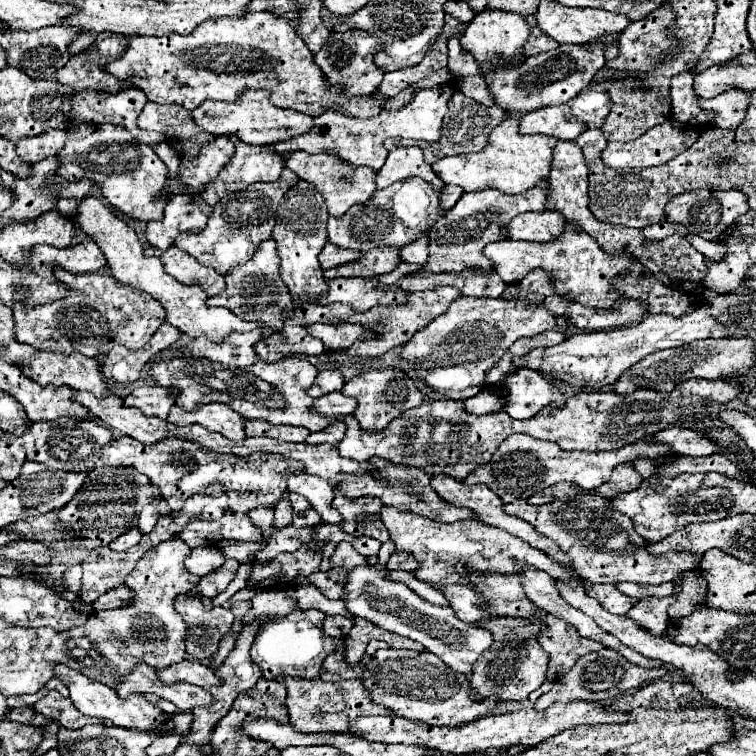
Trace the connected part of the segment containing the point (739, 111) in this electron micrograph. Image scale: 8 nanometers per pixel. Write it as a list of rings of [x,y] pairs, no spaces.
[[[731,89],[723,95],[711,97],[711,99],[697,99],[699,107],[713,113],[713,127],[719,129],[737,129],[739,123],[743,123],[747,107],[749,107],[749,93]]]

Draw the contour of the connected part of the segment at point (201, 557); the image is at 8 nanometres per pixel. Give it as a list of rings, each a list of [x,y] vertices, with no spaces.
[[[207,545],[207,547],[195,547],[191,551],[191,557],[187,559],[187,569],[197,575],[197,577],[203,577],[215,569],[219,569],[221,565],[225,563],[221,551],[213,545]]]

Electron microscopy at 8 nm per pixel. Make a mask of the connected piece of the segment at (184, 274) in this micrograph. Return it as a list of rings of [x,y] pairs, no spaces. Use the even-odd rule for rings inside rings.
[[[169,247],[167,251],[156,251],[155,256],[161,259],[163,267],[169,275],[184,285],[199,285],[205,289],[209,297],[223,293],[225,279],[223,275],[215,273],[213,267],[203,267],[197,263],[195,257],[187,255],[177,247]]]

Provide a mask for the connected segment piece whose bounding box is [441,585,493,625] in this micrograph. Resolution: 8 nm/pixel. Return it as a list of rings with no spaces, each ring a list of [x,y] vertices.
[[[451,585],[441,589],[445,597],[451,603],[451,609],[457,613],[457,617],[469,625],[477,625],[485,619],[491,619],[493,615],[487,615],[483,607],[479,607],[479,595],[475,595],[475,589],[469,585]]]

